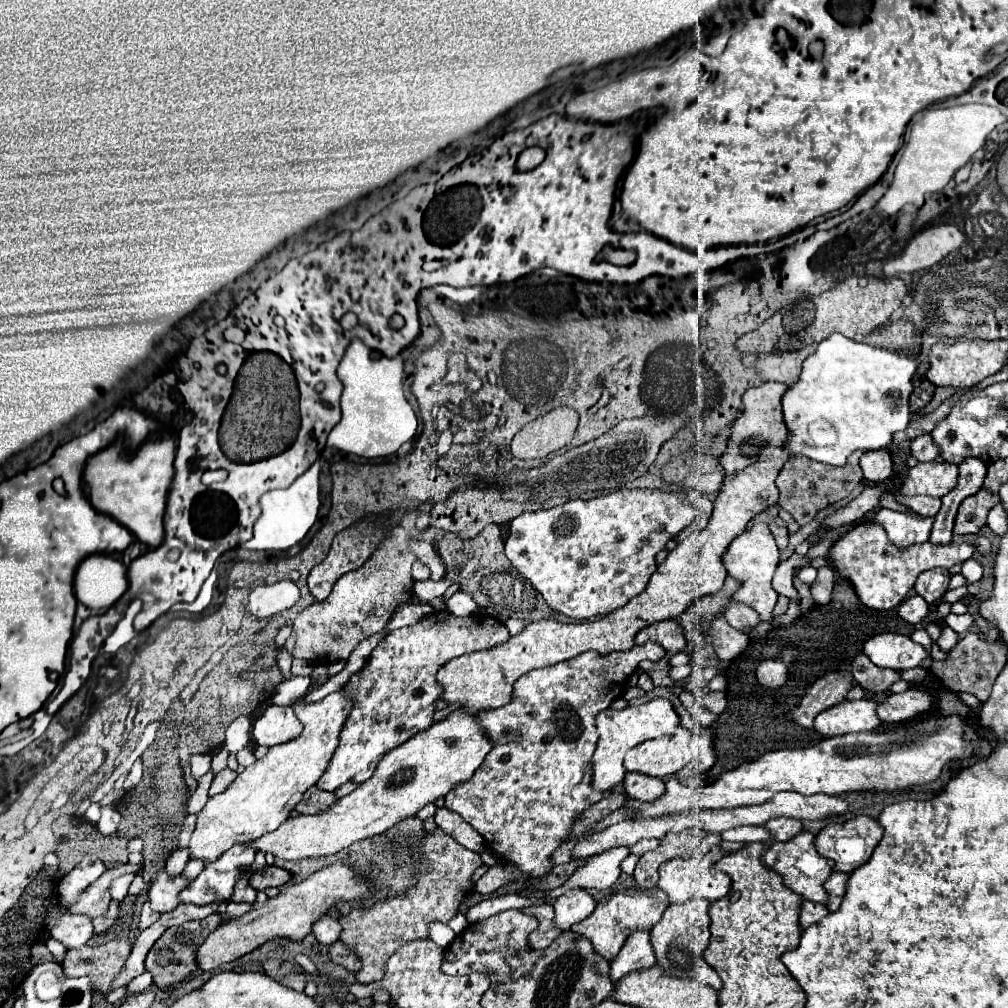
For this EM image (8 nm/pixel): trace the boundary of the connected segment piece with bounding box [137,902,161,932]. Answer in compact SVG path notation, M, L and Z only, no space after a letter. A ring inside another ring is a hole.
M145 902L145 904L143 904L141 918L139 918L139 928L137 928L137 932L141 932L141 930L145 930L147 926L151 926L159 916L161 916L161 914L159 914L159 912L153 912L151 906L149 906L149 902Z

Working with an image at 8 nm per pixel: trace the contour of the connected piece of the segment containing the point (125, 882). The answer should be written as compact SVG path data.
M125 874L125 876L121 876L121 878L111 882L111 898L115 902L121 902L127 896L127 888L129 888L133 878L135 878L135 874Z

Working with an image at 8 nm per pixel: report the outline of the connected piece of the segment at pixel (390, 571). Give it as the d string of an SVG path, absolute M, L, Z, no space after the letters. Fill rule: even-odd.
M403 526L393 528L361 568L343 574L339 582L335 582L335 588L327 600L313 602L309 608L299 612L299 616L293 620L293 630L297 634L293 658L319 664L347 660L359 642L383 632L395 608L413 596L411 566L417 556L407 550L409 542L411 534Z

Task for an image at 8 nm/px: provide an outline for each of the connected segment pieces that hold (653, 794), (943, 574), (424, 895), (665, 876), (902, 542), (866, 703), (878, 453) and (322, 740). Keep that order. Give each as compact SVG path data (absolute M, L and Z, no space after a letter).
M627 772L623 786L627 796L643 800L643 802L651 802L665 792L665 782L661 778L653 778L639 772Z
M935 568L935 570L927 570L923 572L917 582L915 582L915 592L919 596L923 596L929 604L937 602L945 592L947 592L947 586L949 586L949 572L943 570L943 568Z
M437 828L433 834L425 834L425 838L421 840L421 850L429 866L421 872L415 888L407 890L405 894L399 894L397 898L381 900L371 908L351 910L349 916L343 916L339 920L343 926L341 942L345 942L363 962L361 972L357 972L357 982L361 984L381 980L389 956L401 944L429 938L429 924L433 922L447 924L459 912L459 904L463 902L463 898L471 892L473 872L483 864L477 852L461 846L441 828Z
M711 850L707 854L695 854L695 856L679 856L673 860L663 862L663 866L659 866L659 888L663 892L667 892L669 902L677 904L677 902L685 902L689 898L707 898L707 900L719 900L723 896L727 896L729 888L731 888L731 878L719 870L715 870L715 862L725 856L725 850Z
M881 508L874 517L887 532L889 540L896 546L906 548L907 544L921 544L929 540L933 518L929 516L912 516L905 512Z
M843 700L821 712L815 718L813 728L825 738L875 730L881 724L875 708L877 704L873 700Z
M871 450L871 452L865 452L859 464L861 464L861 470L863 470L863 478L867 482L883 482L893 472L891 456L889 456L887 450Z
M343 690L327 694L319 702L299 700L295 704L295 714L303 724L301 736L269 748L267 756L245 768L225 792L209 798L209 802L197 816L197 828L189 844L191 858L201 858L205 864L209 864L233 844L245 844L277 830L281 822L289 818L303 792L317 784L327 764L331 762L351 706L353 700Z

